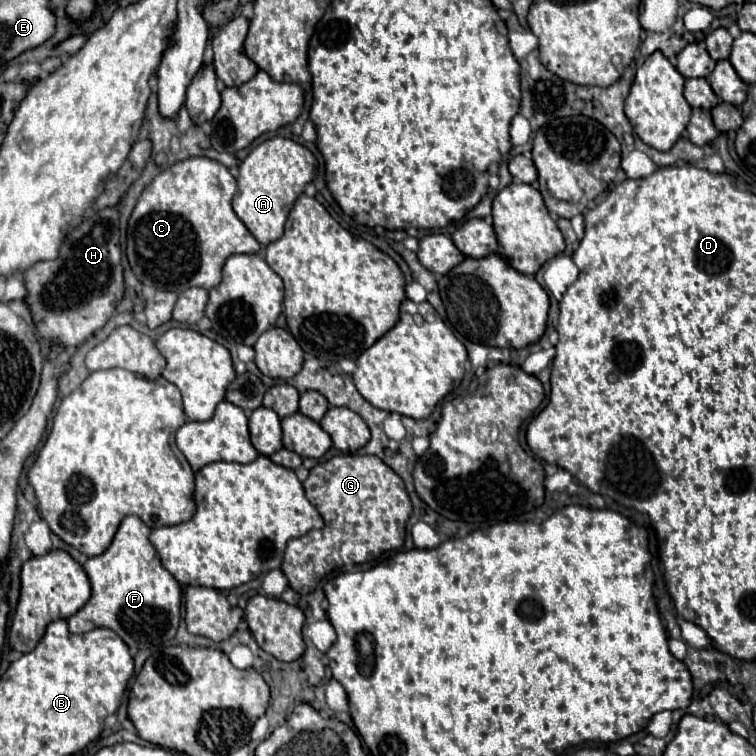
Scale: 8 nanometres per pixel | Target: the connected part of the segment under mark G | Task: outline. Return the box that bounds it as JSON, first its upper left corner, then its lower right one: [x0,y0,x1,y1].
[282,454,412,594]

